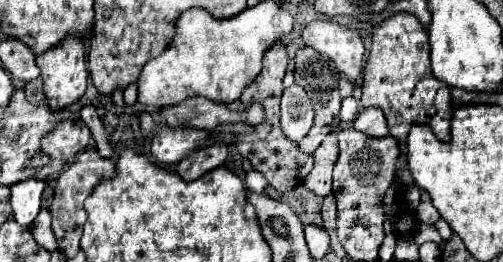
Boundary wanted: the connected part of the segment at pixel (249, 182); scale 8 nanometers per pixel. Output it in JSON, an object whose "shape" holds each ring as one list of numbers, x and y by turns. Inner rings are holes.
{"shape":[[249,170,249,172,247,172,247,178,245,178,245,186,247,186,249,190,253,190,253,192,265,192,265,188,267,188,269,184,267,184,267,180,265,180,265,176,263,176,261,172]]}

